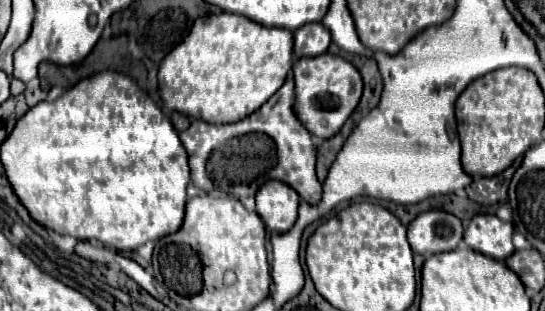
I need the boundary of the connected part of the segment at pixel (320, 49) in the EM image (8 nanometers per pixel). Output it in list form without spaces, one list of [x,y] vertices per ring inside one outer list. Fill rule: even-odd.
[[[311,23],[298,28],[294,32],[294,57],[299,59],[306,56],[324,54],[330,46],[330,32],[322,28],[322,23]]]

